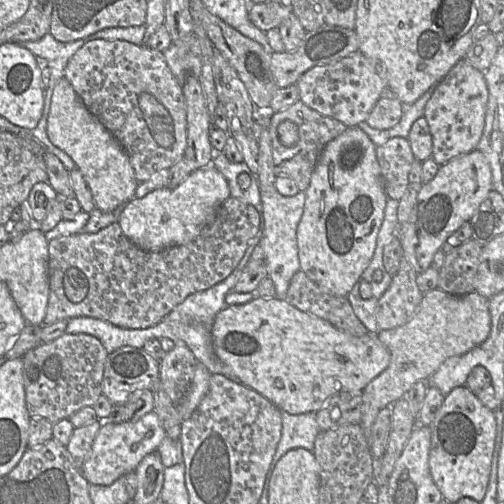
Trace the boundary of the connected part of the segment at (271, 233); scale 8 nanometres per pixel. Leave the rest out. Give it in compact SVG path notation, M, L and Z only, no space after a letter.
M273 185L260 193L264 220L263 238L260 244L265 252L267 276L275 286L275 297L285 300L290 280L300 270L296 230L304 211L305 192L299 191L295 196L283 196Z

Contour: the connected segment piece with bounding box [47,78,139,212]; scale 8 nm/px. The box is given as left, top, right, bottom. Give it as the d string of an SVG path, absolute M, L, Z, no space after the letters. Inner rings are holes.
M64 78L57 82L52 92L47 135L54 146L68 154L75 162L92 193L96 208L112 212L135 199L139 182L128 155L114 136L89 112Z

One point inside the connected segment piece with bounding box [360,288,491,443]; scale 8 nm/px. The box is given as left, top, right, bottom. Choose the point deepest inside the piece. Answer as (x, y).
(444, 326)

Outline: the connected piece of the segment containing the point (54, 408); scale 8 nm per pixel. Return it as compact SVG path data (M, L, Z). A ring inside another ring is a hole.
M68 334L38 345L23 357L25 403L31 418L45 418L52 424L68 419L84 407L93 407L102 395L102 380L108 352L88 334Z

